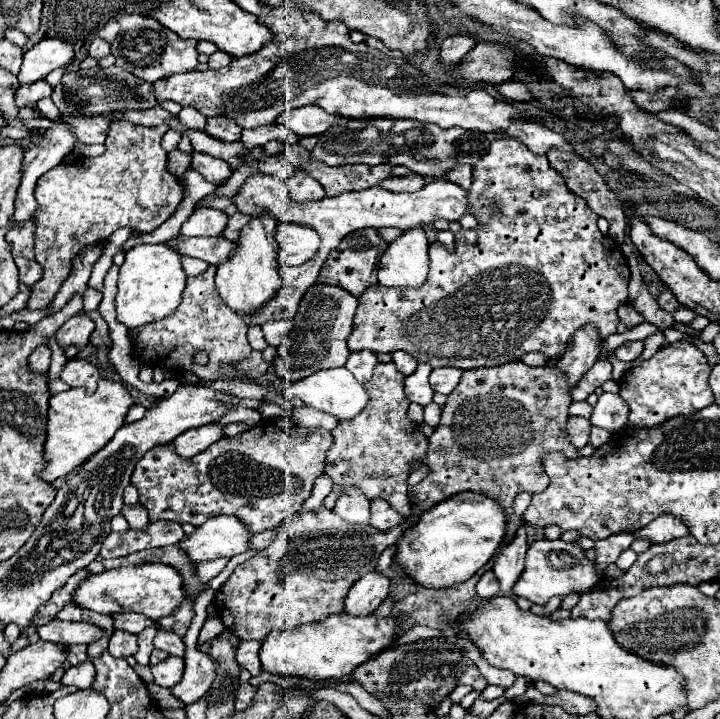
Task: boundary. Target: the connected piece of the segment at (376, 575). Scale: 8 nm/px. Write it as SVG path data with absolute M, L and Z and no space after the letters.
M368 572L350 588L344 610L354 616L372 614L382 604L382 600L390 594L390 586L392 580L382 572Z

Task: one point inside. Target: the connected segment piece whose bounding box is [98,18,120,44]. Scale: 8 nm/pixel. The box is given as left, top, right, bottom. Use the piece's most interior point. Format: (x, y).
(111, 30)

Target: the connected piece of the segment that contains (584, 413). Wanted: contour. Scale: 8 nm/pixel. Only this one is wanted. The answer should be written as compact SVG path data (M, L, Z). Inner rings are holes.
M572 402L568 408L570 416L582 416L582 418L590 418L592 414L592 406L588 402Z

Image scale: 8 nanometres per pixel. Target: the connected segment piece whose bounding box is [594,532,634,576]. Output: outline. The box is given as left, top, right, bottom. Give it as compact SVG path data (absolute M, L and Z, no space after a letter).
M632 532L618 534L618 536L610 536L610 538L606 538L606 540L596 542L594 548L596 548L596 552L598 552L598 558L596 558L598 574L602 576L604 566L616 562L616 558L618 558L626 548L630 548L632 542L634 542L634 534L632 534Z

